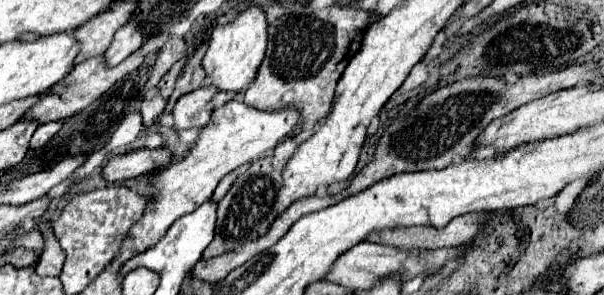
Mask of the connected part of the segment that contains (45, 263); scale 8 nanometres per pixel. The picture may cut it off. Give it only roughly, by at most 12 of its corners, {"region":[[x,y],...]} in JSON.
{"region":[[39,224],[45,248],[35,272],[59,276],[65,252],[47,224]]}

